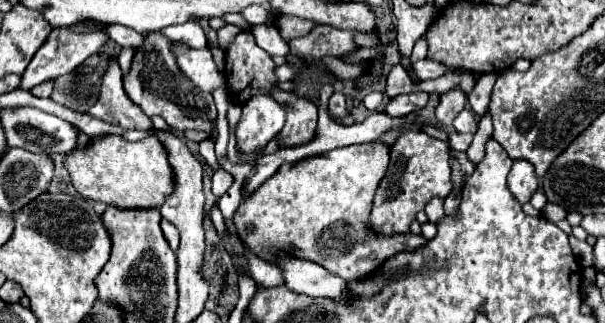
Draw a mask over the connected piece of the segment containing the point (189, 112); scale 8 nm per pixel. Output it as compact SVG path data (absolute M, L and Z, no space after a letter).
M159 31L143 33L145 43L135 49L135 57L131 61L131 69L127 75L123 75L123 87L125 93L147 117L163 117L171 129L185 131L185 129L199 129L211 133L213 121L217 119L217 109L211 93L203 93L199 87L193 87L185 75L181 75L173 43L161 35Z

